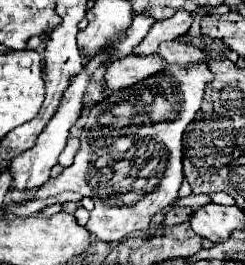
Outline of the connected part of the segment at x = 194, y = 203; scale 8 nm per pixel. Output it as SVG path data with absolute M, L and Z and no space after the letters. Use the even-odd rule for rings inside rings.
M189 194L185 198L179 198L175 204L177 206L189 206L189 208L195 210L195 208L201 208L207 202L211 202L211 196L207 196L207 194Z

